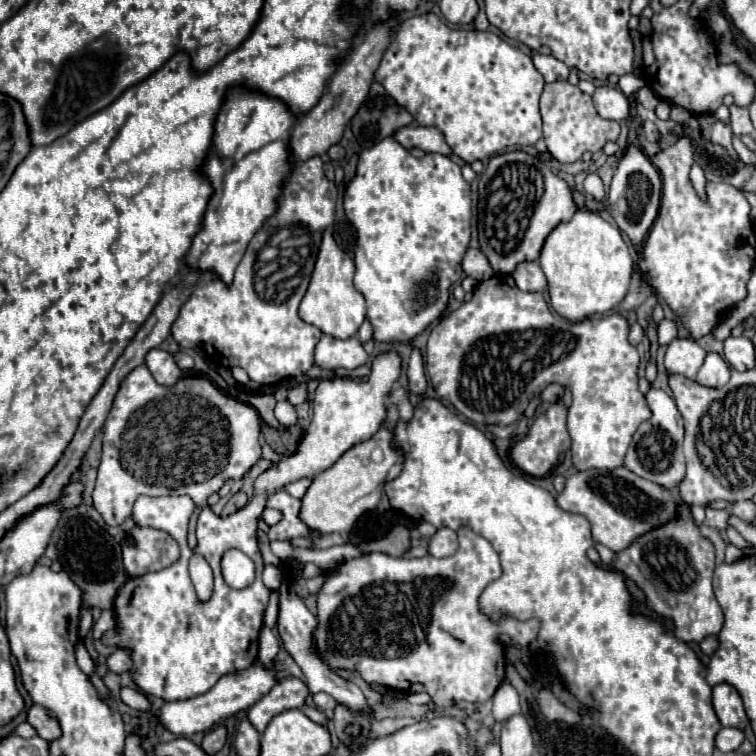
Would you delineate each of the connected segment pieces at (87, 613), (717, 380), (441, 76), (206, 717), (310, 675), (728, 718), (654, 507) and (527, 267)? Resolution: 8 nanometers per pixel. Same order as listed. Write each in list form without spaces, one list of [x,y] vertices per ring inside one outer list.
[[[85,607],[83,611],[81,611],[81,623],[79,623],[79,635],[81,637],[85,637],[87,635],[87,631],[93,627],[93,615],[91,615],[91,609],[89,607]]]
[[[707,353],[699,373],[697,373],[697,383],[705,385],[705,387],[723,387],[727,381],[729,381],[729,363],[717,355],[717,353]]]
[[[435,13],[409,17],[401,23],[395,39],[387,47],[375,71],[375,81],[387,89],[395,103],[413,115],[417,125],[437,127],[453,153],[465,163],[485,161],[509,147],[523,149],[543,137],[539,113],[539,97],[545,85],[543,75],[535,69],[529,55],[491,31],[451,29]]]
[[[255,661],[251,667],[247,667],[247,671],[235,671],[235,675],[223,675],[223,679],[219,679],[219,683],[203,695],[197,695],[197,697],[185,699],[185,701],[167,703],[159,711],[161,723],[175,735],[193,735],[197,731],[207,731],[219,719],[225,719],[233,713],[239,713],[243,709],[253,707],[277,683],[275,675],[277,675],[275,667],[263,667],[263,663]]]
[[[283,581],[277,589],[279,593],[279,619],[277,619],[277,631],[279,631],[279,637],[283,639],[283,645],[285,649],[291,653],[291,657],[295,659],[295,663],[301,667],[305,679],[307,679],[307,685],[309,685],[309,691],[311,693],[319,693],[319,691],[325,691],[329,693],[335,701],[339,701],[341,705],[347,705],[355,711],[367,711],[367,705],[365,705],[365,697],[361,693],[361,689],[351,683],[351,681],[345,681],[341,679],[339,675],[335,675],[325,661],[321,661],[321,657],[315,653],[313,649],[313,629],[315,629],[315,615],[307,609],[307,605],[297,597],[297,593],[293,593],[291,585],[287,581]]]
[[[721,683],[713,687],[713,709],[721,721],[723,727],[745,727],[747,725],[747,715],[741,703],[739,693],[735,687]]]
[[[619,467],[611,471],[589,469],[569,475],[565,489],[555,501],[563,511],[583,515],[591,523],[591,535],[595,541],[607,545],[611,551],[623,551],[639,535],[673,519],[679,495],[675,489],[663,489],[661,485]]]
[[[537,261],[519,263],[513,271],[513,279],[521,291],[545,291],[547,287],[547,279]]]

